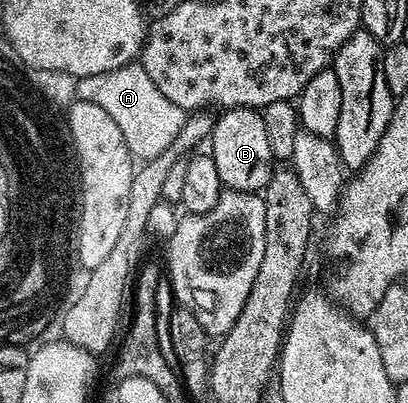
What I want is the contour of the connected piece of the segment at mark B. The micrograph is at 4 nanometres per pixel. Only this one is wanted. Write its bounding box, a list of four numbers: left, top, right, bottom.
[208,108,276,192]

